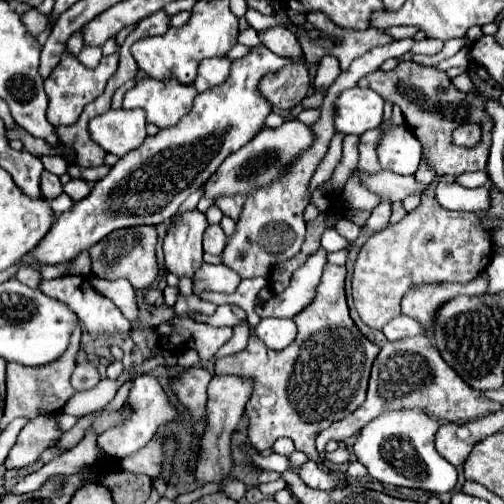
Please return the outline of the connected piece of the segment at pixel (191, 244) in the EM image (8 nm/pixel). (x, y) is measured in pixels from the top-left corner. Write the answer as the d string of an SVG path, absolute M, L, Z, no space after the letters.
M198 210L186 212L174 228L164 238L164 258L166 266L176 276L186 276L194 280L196 272L202 268L202 234L208 228L206 216Z

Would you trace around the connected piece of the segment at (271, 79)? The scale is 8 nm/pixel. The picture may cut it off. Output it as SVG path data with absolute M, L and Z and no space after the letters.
M290 64L278 72L267 74L264 82L260 82L260 90L266 94L272 107L292 109L308 94L309 80L306 64Z

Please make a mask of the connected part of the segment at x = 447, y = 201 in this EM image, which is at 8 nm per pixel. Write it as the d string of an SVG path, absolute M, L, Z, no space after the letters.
M438 184L438 202L448 210L484 210L488 208L488 188L462 188L460 184Z

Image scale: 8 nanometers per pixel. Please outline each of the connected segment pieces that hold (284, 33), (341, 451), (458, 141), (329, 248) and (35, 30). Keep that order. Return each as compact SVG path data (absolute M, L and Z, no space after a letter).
M282 26L266 28L266 30L260 30L258 36L268 50L272 50L280 56L292 56L292 58L302 56L302 48L300 48L296 36L288 28L282 28Z
M338 448L330 454L326 454L326 460L336 464L336 466L346 466L350 462L350 450L348 448Z
M462 124L460 128L454 130L452 134L452 144L454 146L464 146L464 148L474 148L480 144L480 126L478 124Z
M330 230L330 232L324 232L324 236L322 236L322 248L326 250L326 252L336 252L336 250L344 250L344 248L348 248L348 240L346 238L342 238L336 230Z
M30 8L30 10L22 16L22 24L26 24L26 30L28 30L34 38L38 38L38 36L50 26L50 22L52 22L52 14L42 14L42 12L36 10L36 8Z

